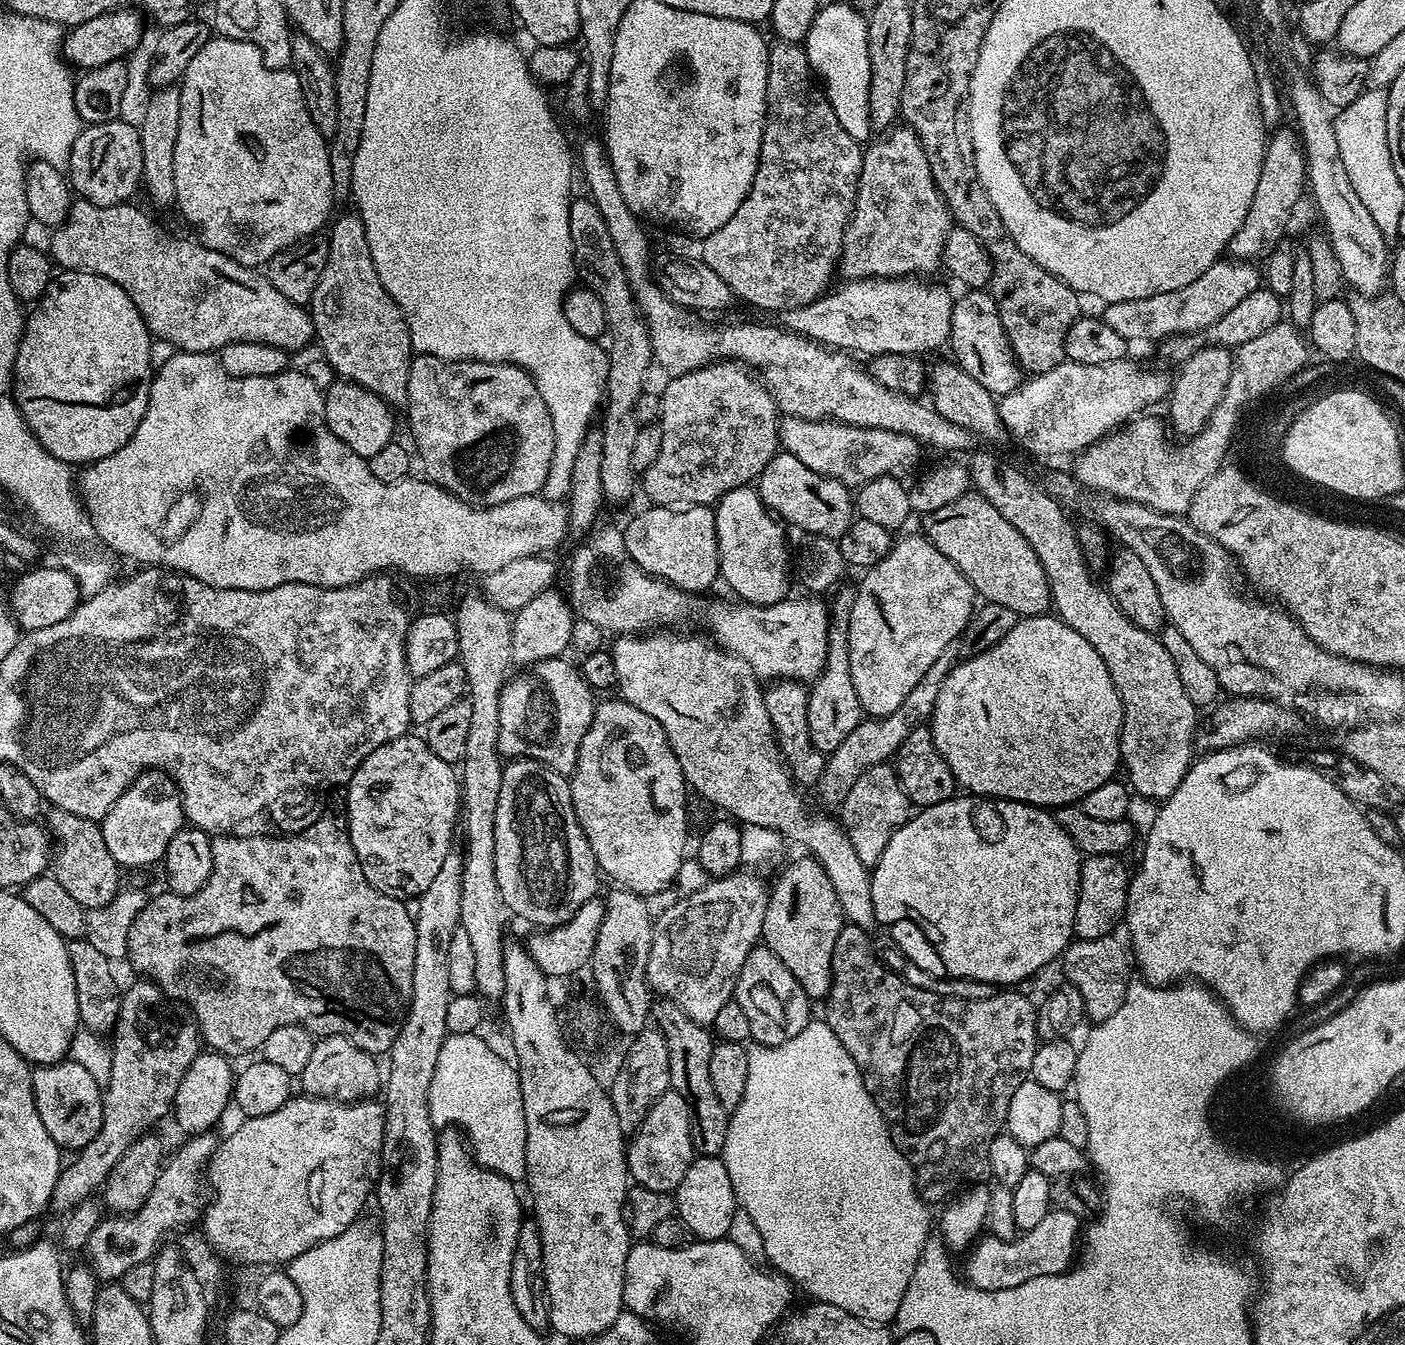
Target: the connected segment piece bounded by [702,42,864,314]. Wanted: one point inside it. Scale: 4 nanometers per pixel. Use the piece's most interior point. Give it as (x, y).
(780, 249)

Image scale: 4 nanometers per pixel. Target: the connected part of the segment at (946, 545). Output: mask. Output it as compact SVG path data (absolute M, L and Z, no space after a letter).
M969 490L962 498L954 498L950 506L941 506L939 510L927 513L923 520L923 535L934 546L938 546L938 550L942 550L942 554L946 554L946 558L958 566L958 570L962 570L977 597L989 604L1010 606L1010 610L1014 610L1020 618L1045 615L1052 603L1052 591L1046 570L1042 570L1042 562L1038 560L1038 554L1034 554L1034 546L1030 546L1030 542L1026 542L1026 538L1022 538L1022 534L1018 534L1018 530L1014 530L1014 526L1010 526L1010 522L1006 522L1006 518L1002 518L1002 514L998 514L998 510L994 510L994 506L990 506L990 502L986 502L979 492Z

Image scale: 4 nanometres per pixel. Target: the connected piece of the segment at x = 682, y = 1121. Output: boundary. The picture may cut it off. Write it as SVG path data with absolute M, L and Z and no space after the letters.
M673 1090L664 1092L662 1098L650 1106L646 1118L626 1144L628 1175L639 1187L672 1194L682 1178L686 1178L686 1170L690 1170L694 1159L691 1116L686 1098Z

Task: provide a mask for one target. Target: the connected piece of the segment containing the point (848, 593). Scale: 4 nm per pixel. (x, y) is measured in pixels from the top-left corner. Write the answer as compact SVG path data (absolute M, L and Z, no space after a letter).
M855 587L835 589L836 597L830 600L830 619L828 622L828 653L824 663L824 671L811 681L808 693L808 709L806 723L810 728L810 742L818 746L818 750L831 754L842 746L842 741L850 735L850 730L858 726L862 719L858 694L854 694L854 682L850 675L850 650L848 635L850 634L850 610L854 610Z

